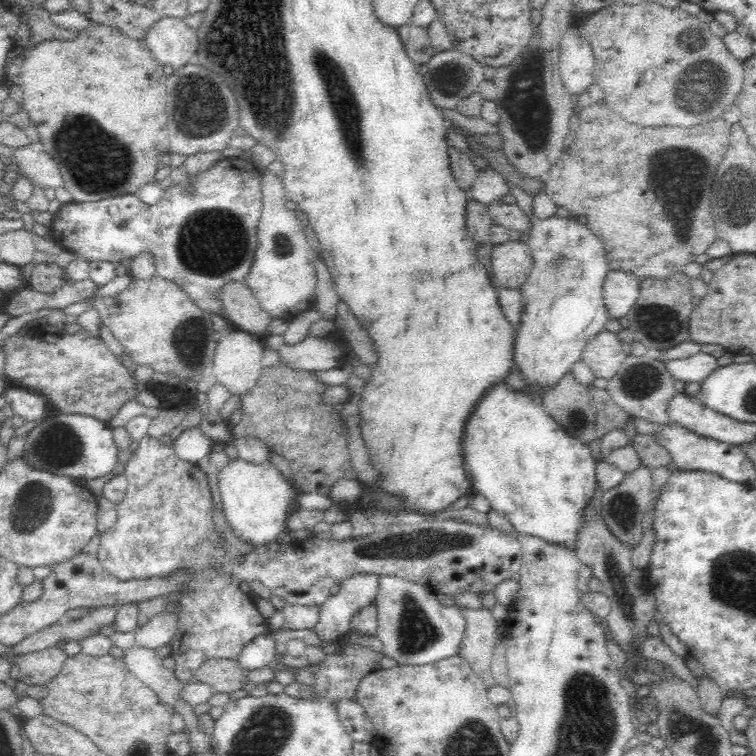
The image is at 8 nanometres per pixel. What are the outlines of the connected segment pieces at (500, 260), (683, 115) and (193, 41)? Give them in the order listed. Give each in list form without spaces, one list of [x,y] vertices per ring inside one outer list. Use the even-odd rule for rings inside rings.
[[[508,241],[493,245],[491,252],[493,285],[496,289],[521,289],[533,267],[528,245],[520,241]]]
[[[617,2],[606,8],[602,8],[599,12],[588,16],[582,26],[582,37],[586,39],[593,50],[595,56],[595,67],[593,70],[593,82],[604,92],[604,100],[608,102],[608,106],[624,120],[638,124],[638,126],[682,126],[682,128],[690,128],[696,124],[704,124],[712,119],[722,117],[724,111],[734,105],[739,96],[744,78],[744,65],[724,46],[721,38],[715,37],[710,33],[707,24],[700,22],[697,16],[687,14],[678,7],[662,7],[660,4],[636,4],[626,6],[621,2]]]
[[[170,16],[156,20],[144,41],[156,61],[174,69],[192,62],[198,46],[197,32],[184,19]]]

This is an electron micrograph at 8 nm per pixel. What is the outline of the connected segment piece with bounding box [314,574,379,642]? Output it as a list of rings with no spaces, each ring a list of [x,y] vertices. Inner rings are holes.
[[[356,574],[346,578],[338,592],[328,593],[314,628],[320,640],[338,642],[348,634],[350,616],[375,600],[378,584],[378,574]]]

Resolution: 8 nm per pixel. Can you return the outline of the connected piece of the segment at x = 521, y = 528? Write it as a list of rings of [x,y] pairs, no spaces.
[[[498,380],[496,384],[492,384],[490,388],[486,388],[486,392],[482,394],[482,398],[478,400],[478,404],[472,408],[470,416],[466,418],[464,424],[464,435],[462,438],[462,453],[463,460],[465,461],[465,469],[467,474],[472,477],[473,489],[480,495],[484,495],[490,501],[491,508],[494,509],[499,515],[502,515],[512,523],[517,533],[530,534],[545,540],[546,542],[553,542],[554,544],[561,544],[568,548],[576,547],[576,532],[582,526],[583,509],[587,506],[589,499],[593,498],[596,488],[597,479],[595,467],[597,464],[591,456],[591,451],[588,445],[581,444],[575,440],[570,433],[566,432],[560,427],[560,423],[556,422],[545,410],[539,402],[538,398],[532,397],[524,390],[511,390],[508,385],[502,380]]]

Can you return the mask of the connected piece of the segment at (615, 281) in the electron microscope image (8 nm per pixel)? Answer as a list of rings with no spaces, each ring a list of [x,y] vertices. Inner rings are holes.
[[[610,269],[606,275],[603,286],[604,300],[609,316],[624,322],[624,317],[628,314],[628,311],[632,310],[632,307],[635,306],[636,299],[639,297],[639,292],[640,279],[637,276],[629,272]]]

